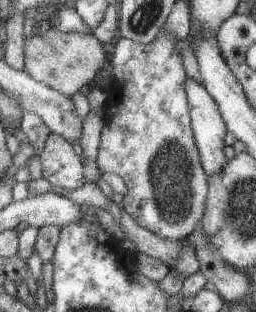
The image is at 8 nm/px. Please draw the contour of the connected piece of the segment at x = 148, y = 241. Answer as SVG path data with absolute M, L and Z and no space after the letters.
M123 210L122 218L118 220L125 237L135 242L138 252L162 260L169 268L174 266L178 259L179 242L171 239L164 239L158 234L140 227L131 215Z

